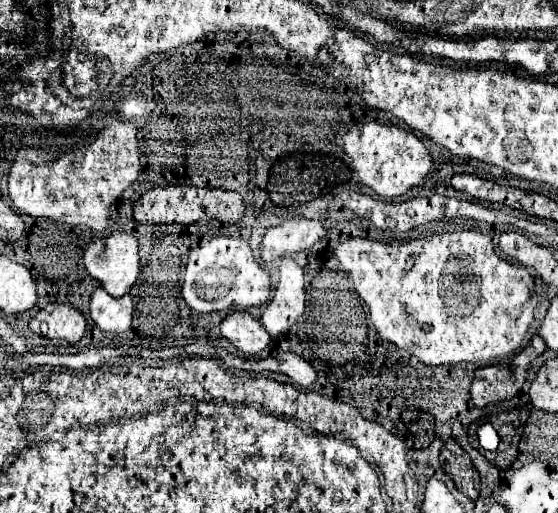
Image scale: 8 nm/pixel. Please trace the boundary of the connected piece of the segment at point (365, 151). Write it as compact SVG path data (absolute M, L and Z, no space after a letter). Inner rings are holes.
M372 121L362 123L360 129L352 127L344 135L344 151L354 161L362 183L386 199L404 195L408 189L422 185L424 177L432 173L432 157L426 145L414 133L394 125L380 125Z

